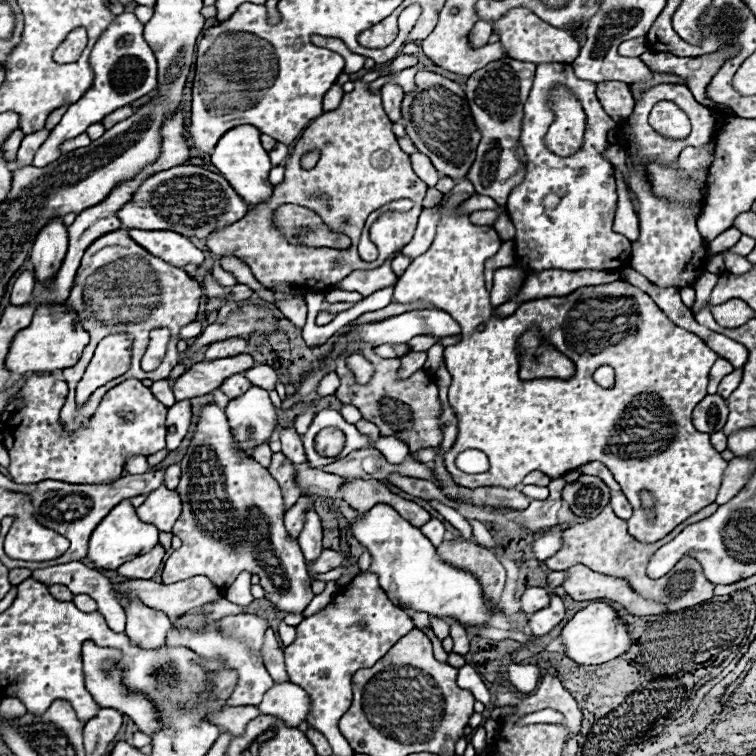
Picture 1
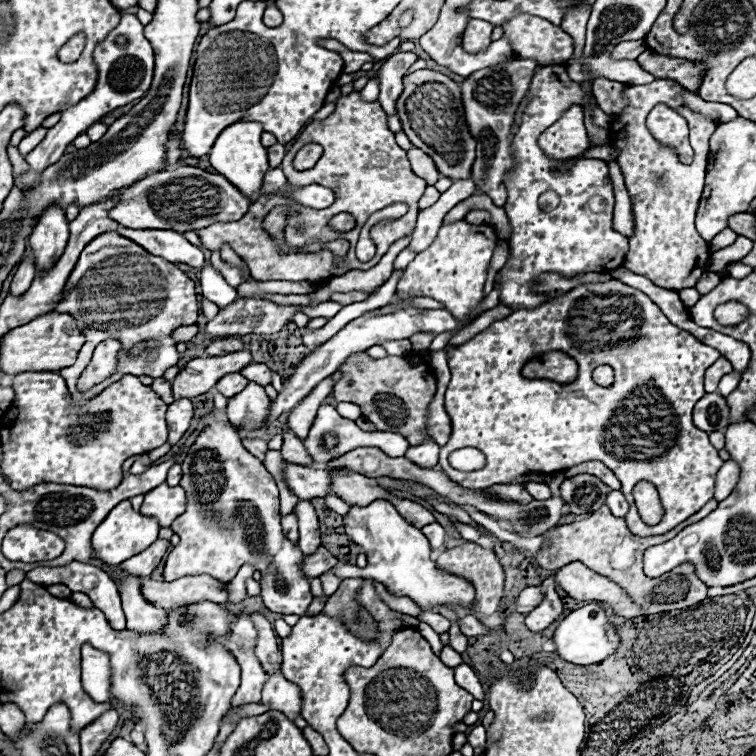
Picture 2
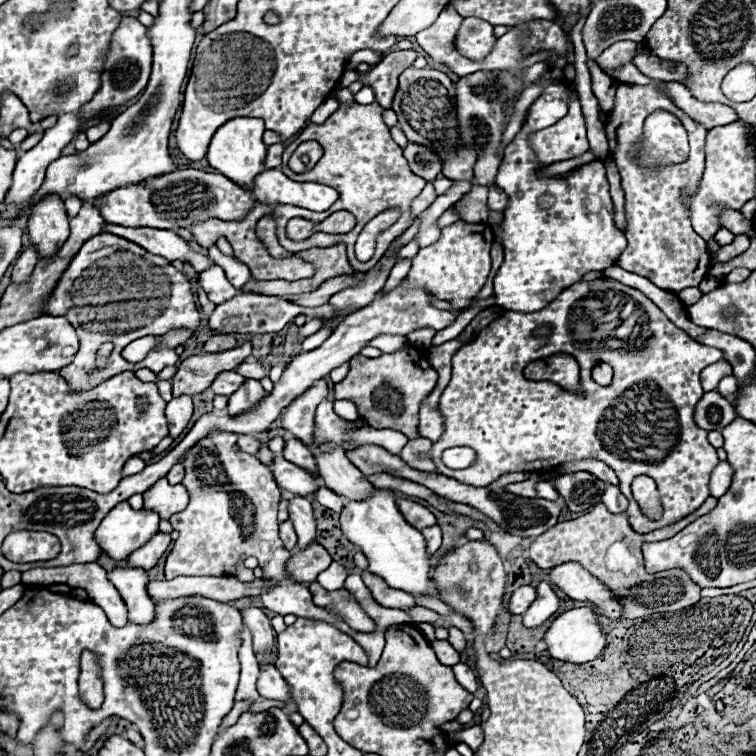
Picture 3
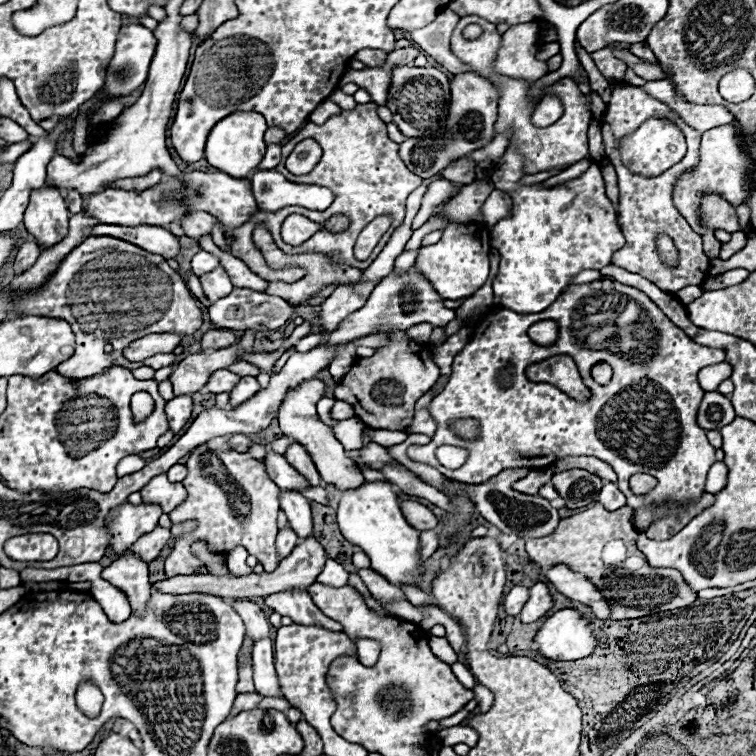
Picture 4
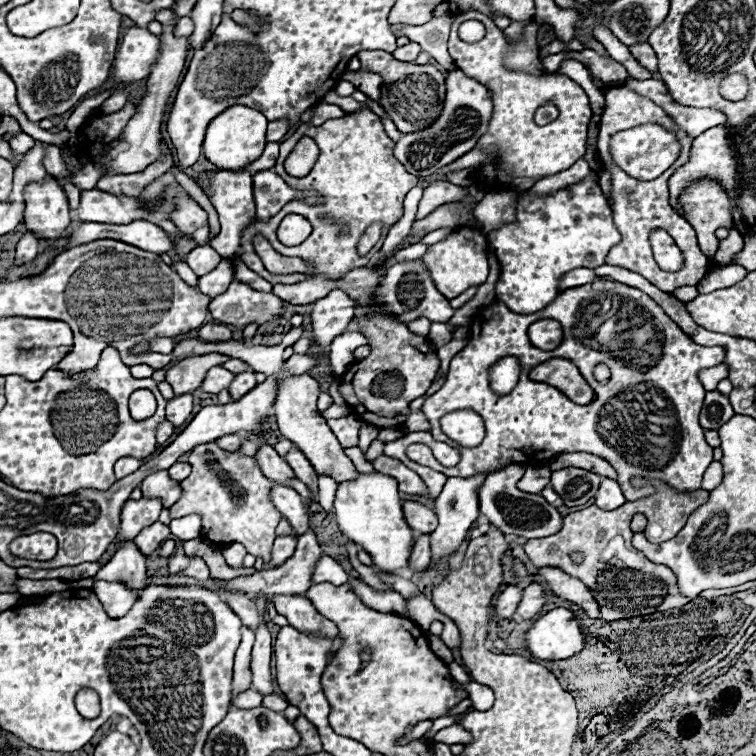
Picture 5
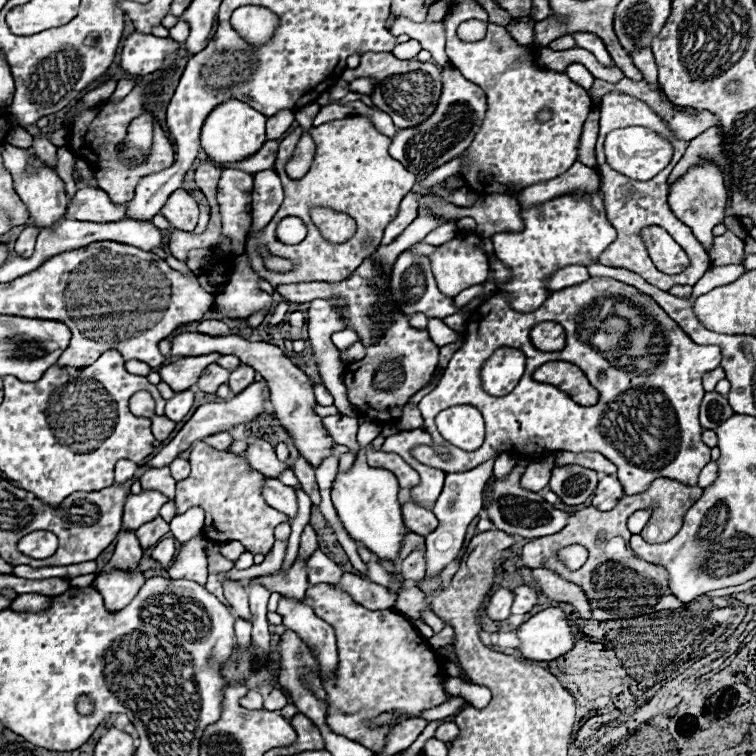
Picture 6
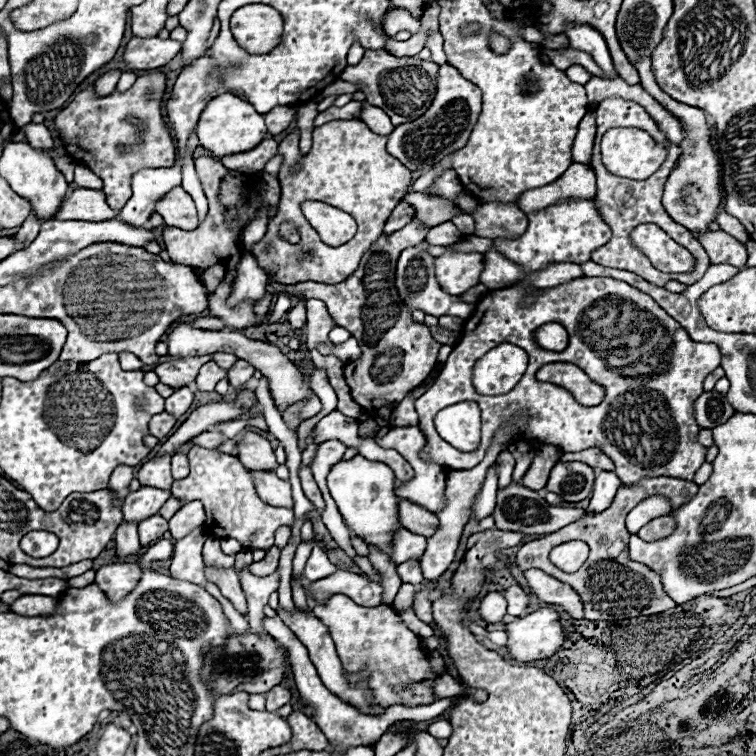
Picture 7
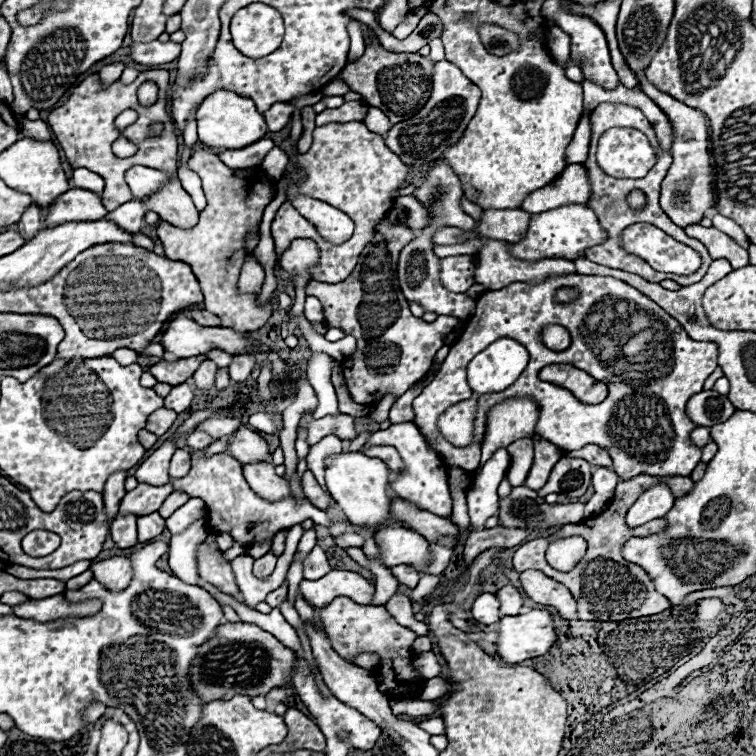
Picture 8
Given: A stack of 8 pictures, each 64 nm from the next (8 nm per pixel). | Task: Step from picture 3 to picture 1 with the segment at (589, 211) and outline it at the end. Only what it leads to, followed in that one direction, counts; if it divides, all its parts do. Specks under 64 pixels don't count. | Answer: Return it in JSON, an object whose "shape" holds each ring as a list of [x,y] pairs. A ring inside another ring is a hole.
{"shape":[[[548,62],[538,64],[536,68],[534,84],[528,102],[524,104],[522,132],[518,140],[526,156],[526,176],[522,184],[512,188],[506,202],[508,216],[516,229],[516,262],[512,266],[520,268],[526,274],[552,268],[568,272],[614,270],[622,268],[630,258],[630,240],[612,230],[618,200],[616,180],[612,164],[606,158],[602,158],[602,152],[610,146],[606,140],[606,132],[612,130],[616,122],[602,110],[594,92],[596,84],[574,76],[570,64]],[[558,84],[573,90],[588,114],[584,146],[568,158],[552,154],[542,140],[548,132],[548,126],[554,120],[548,96],[550,90]]]}

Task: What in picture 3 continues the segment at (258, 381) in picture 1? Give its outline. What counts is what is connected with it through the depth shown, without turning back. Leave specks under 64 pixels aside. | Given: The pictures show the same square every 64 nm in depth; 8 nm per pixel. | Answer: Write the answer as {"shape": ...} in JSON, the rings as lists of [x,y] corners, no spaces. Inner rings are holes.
{"shape":[[[242,362],[242,364],[236,368],[236,372],[240,372],[244,378],[252,376],[254,380],[260,380],[260,378],[266,376],[266,370],[264,370],[262,364],[258,364],[258,362]]]}

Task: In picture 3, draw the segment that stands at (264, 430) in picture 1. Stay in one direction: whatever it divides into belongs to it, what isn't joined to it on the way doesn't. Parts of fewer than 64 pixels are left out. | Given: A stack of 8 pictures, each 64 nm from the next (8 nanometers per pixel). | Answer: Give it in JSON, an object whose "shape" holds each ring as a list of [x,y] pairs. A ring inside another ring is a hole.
{"shape":[[[248,378],[232,396],[230,396],[230,402],[228,402],[228,412],[232,416],[252,408],[260,398],[264,396],[264,388],[260,386],[258,380],[254,378]]]}

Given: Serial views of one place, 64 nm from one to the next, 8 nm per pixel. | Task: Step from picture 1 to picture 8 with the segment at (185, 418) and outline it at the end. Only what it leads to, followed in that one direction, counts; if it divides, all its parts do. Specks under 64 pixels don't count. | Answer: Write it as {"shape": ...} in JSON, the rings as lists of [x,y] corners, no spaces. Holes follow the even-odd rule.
{"shape":[[[184,382],[184,384],[172,386],[170,394],[164,398],[164,406],[170,410],[176,410],[176,412],[184,412],[184,410],[188,410],[192,398],[194,398],[192,388],[188,382]]]}

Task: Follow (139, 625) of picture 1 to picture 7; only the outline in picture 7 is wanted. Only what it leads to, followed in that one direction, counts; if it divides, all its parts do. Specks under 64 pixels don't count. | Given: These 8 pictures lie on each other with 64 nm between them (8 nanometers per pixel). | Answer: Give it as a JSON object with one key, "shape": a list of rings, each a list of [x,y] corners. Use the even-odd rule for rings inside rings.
{"shape":[[[120,522],[120,526],[116,528],[116,534],[114,534],[114,540],[116,540],[116,556],[118,558],[138,554],[140,542],[138,542],[136,522]]]}

